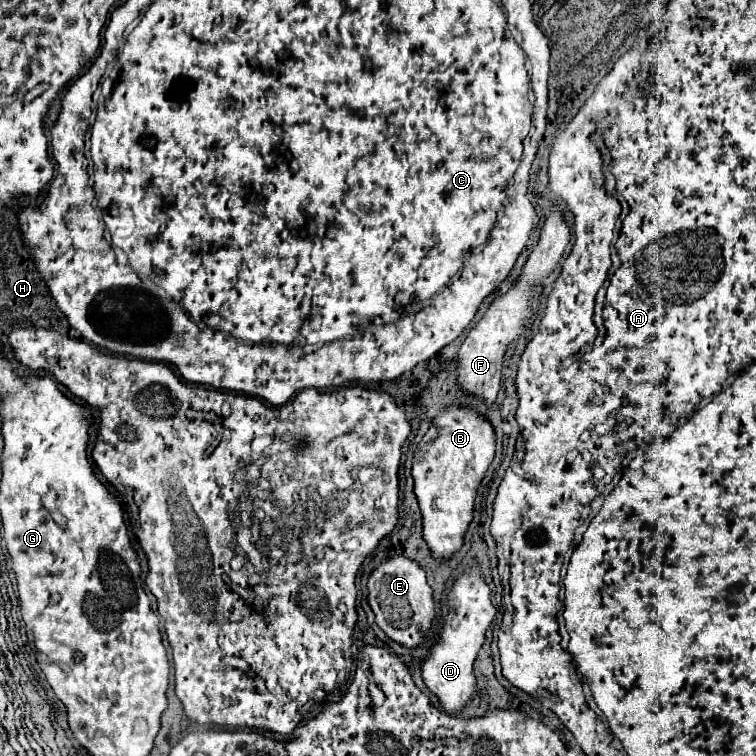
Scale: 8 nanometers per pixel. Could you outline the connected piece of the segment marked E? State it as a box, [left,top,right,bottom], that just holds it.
[368,555,434,647]

